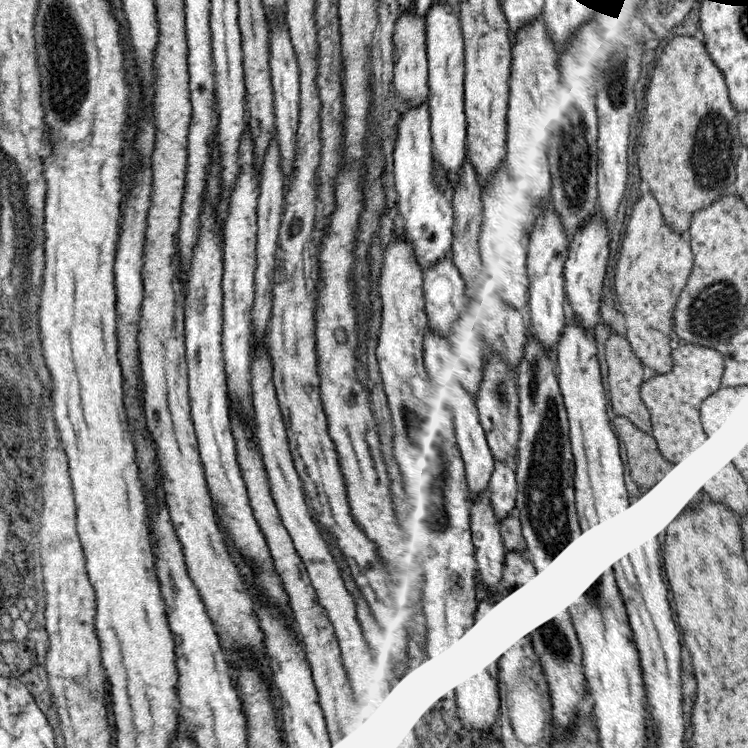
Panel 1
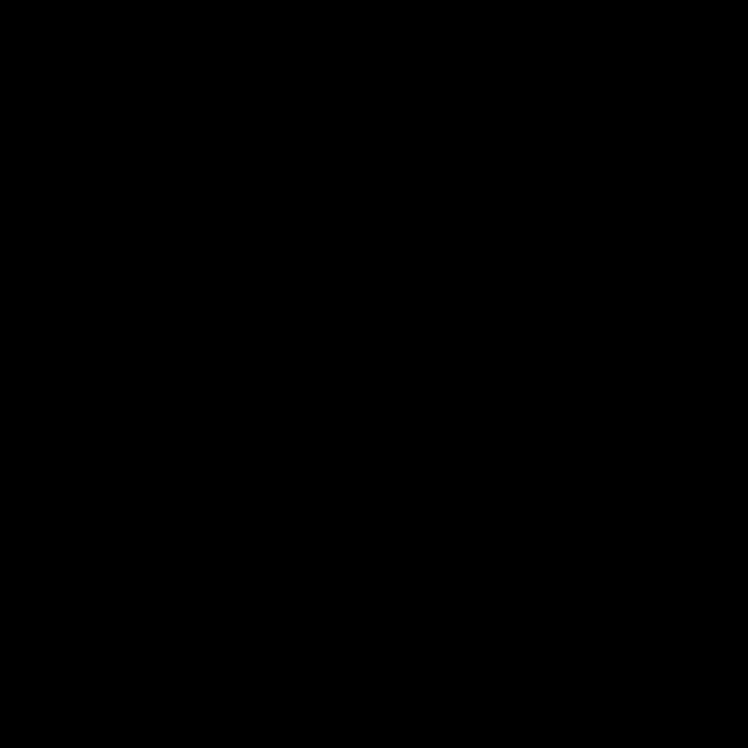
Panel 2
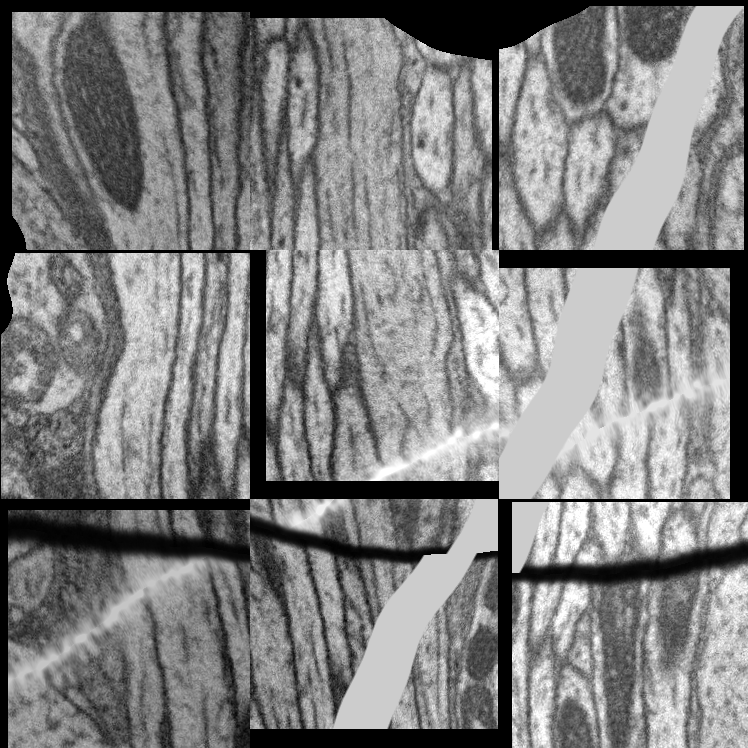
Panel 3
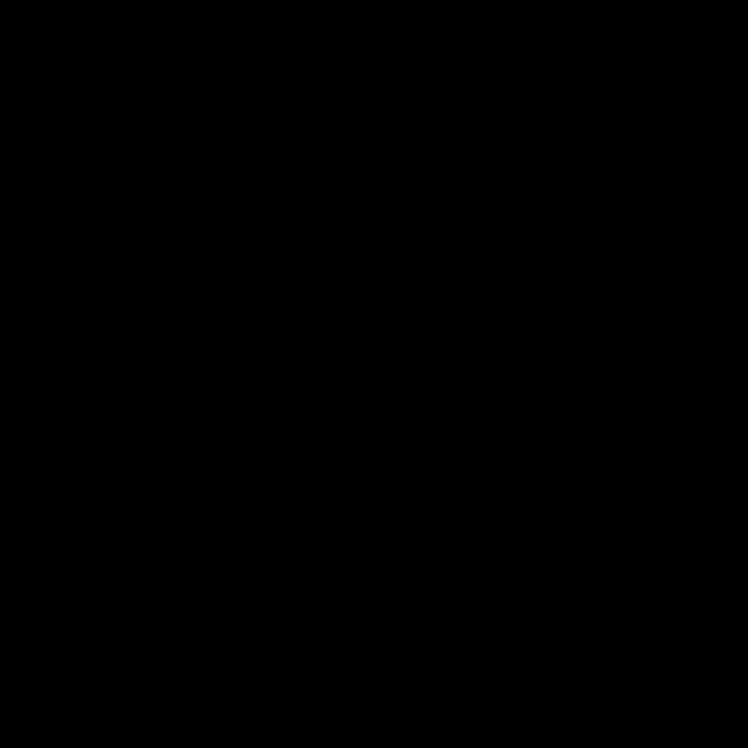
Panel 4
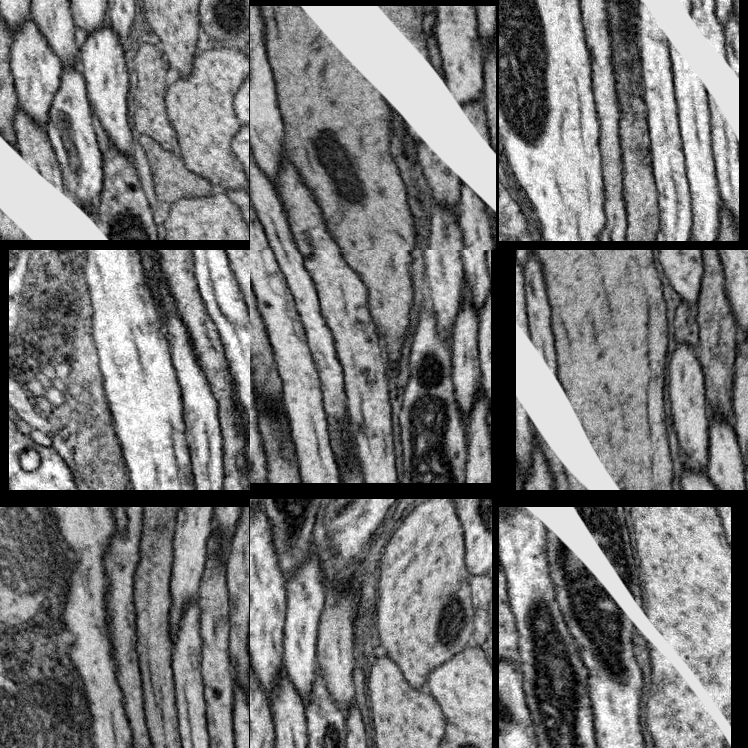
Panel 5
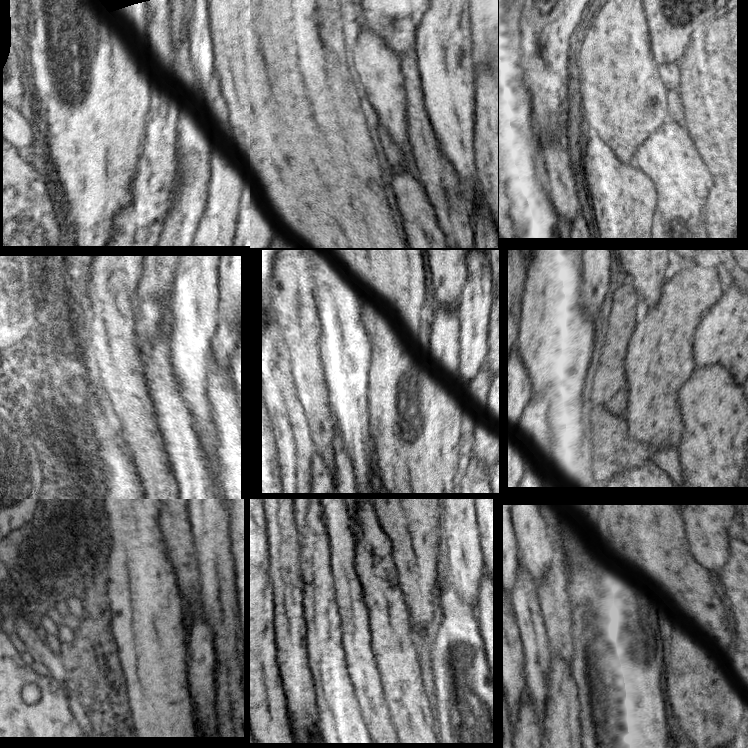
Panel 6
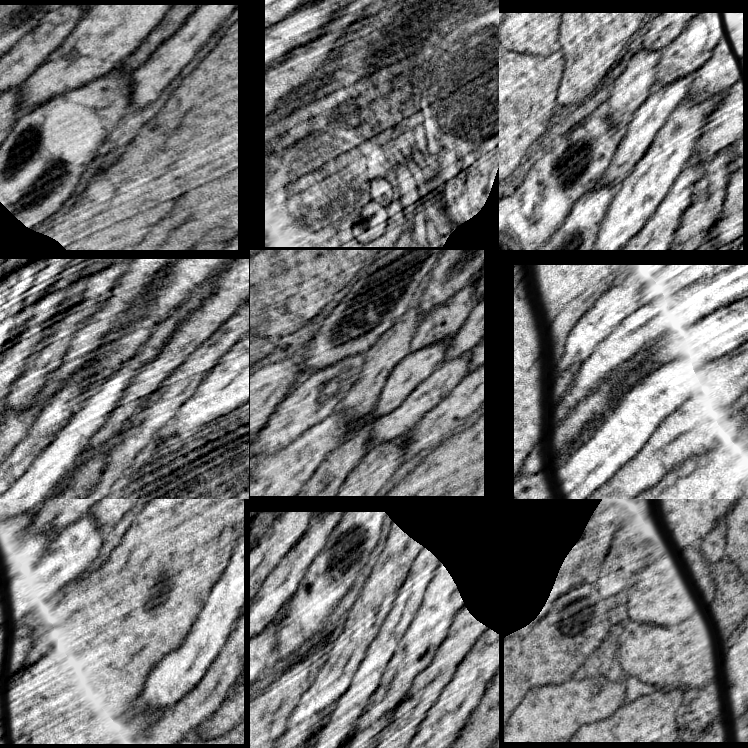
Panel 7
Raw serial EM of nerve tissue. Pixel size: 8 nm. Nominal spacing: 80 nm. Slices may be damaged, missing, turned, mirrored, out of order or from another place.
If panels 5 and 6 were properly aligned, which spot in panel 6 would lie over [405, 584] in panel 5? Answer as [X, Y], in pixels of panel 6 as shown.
[604, 77]

